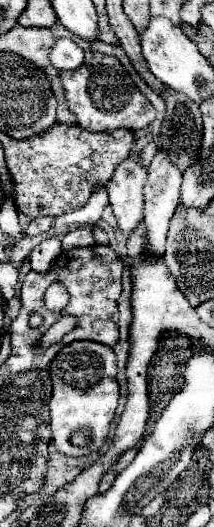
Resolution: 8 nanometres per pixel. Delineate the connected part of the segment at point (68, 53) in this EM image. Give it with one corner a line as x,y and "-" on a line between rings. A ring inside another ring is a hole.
67,37
57,39
57,43
51,47
49,61
59,71
77,69
83,63
83,49
73,39
67,39

